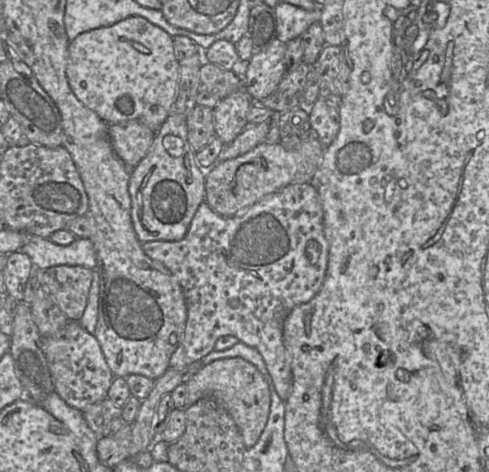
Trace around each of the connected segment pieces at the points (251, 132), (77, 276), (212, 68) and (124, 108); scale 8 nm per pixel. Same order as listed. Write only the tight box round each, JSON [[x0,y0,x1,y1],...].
[[213,120,270,165],[41,265,93,321],[196,62,243,109],[66,16,180,132]]

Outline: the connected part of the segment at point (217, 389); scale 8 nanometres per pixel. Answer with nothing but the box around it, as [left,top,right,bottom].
[185,357,271,449]

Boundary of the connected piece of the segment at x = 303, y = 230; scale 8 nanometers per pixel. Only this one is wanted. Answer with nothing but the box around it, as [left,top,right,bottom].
[142,183,328,401]

